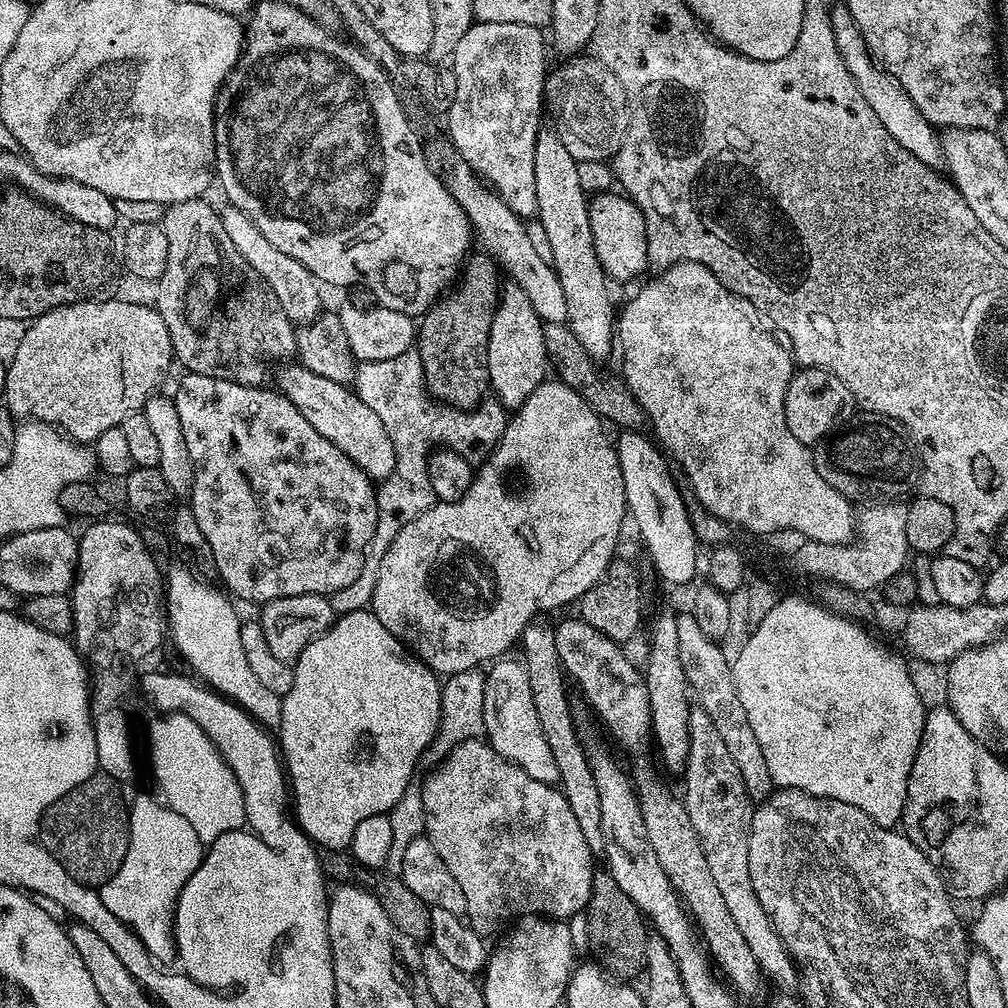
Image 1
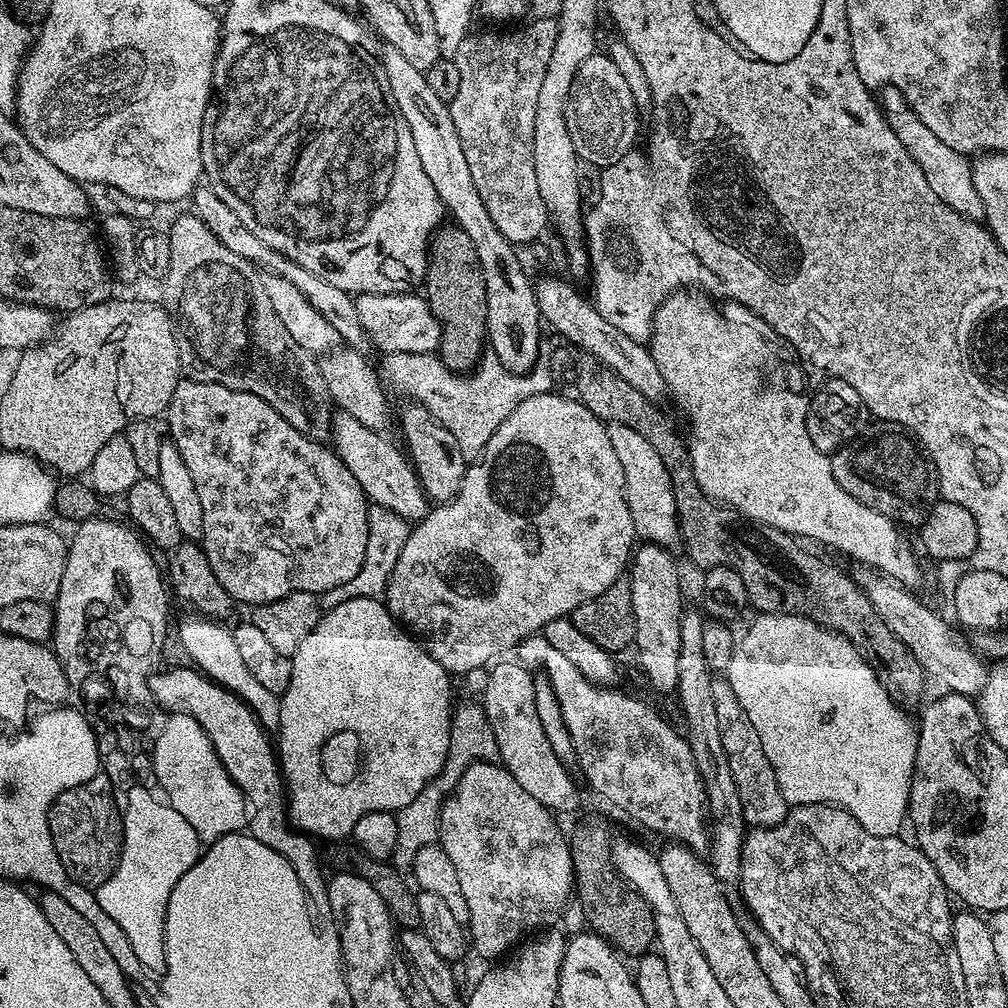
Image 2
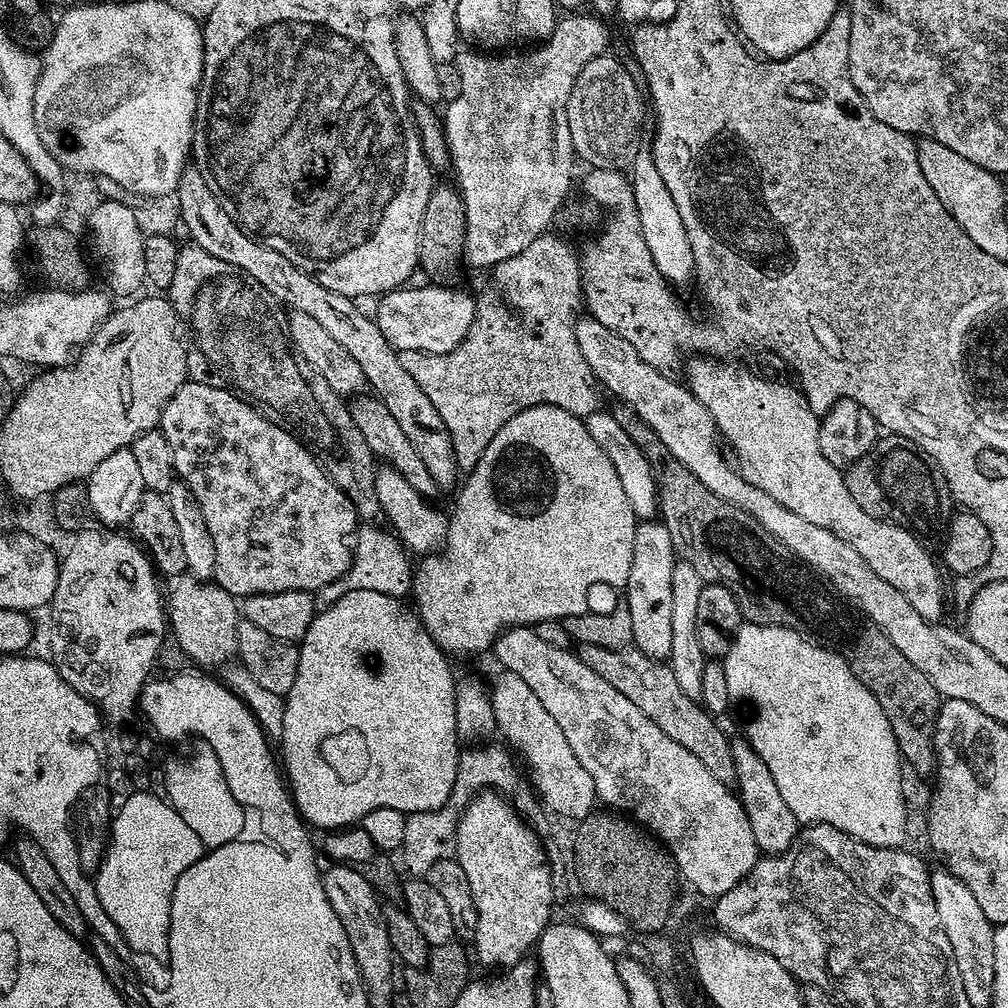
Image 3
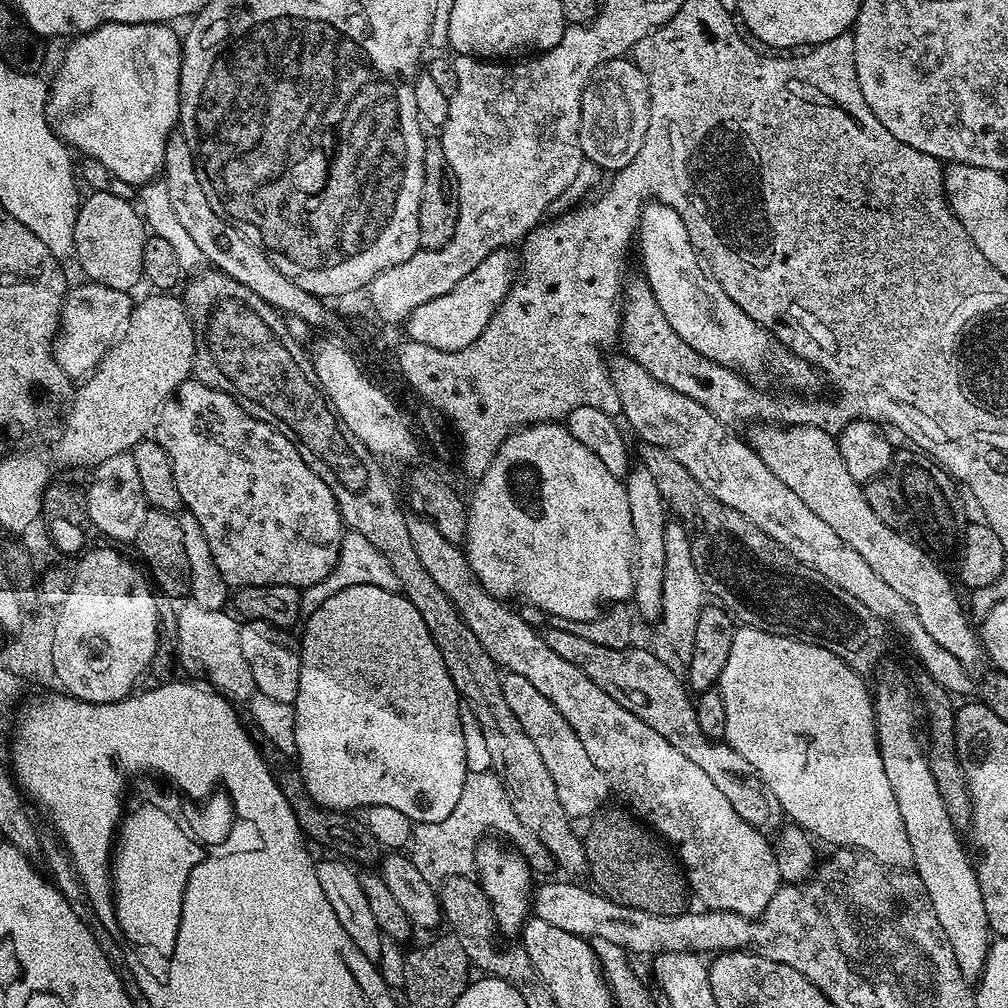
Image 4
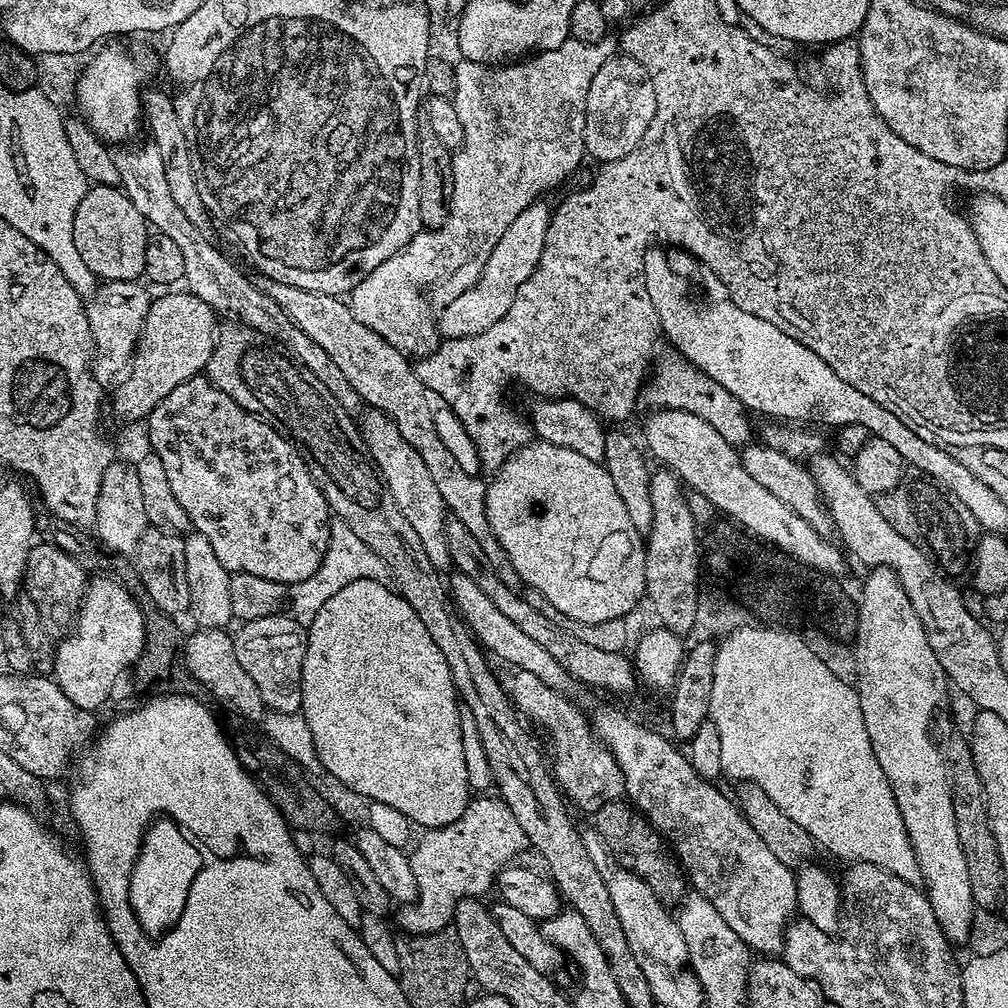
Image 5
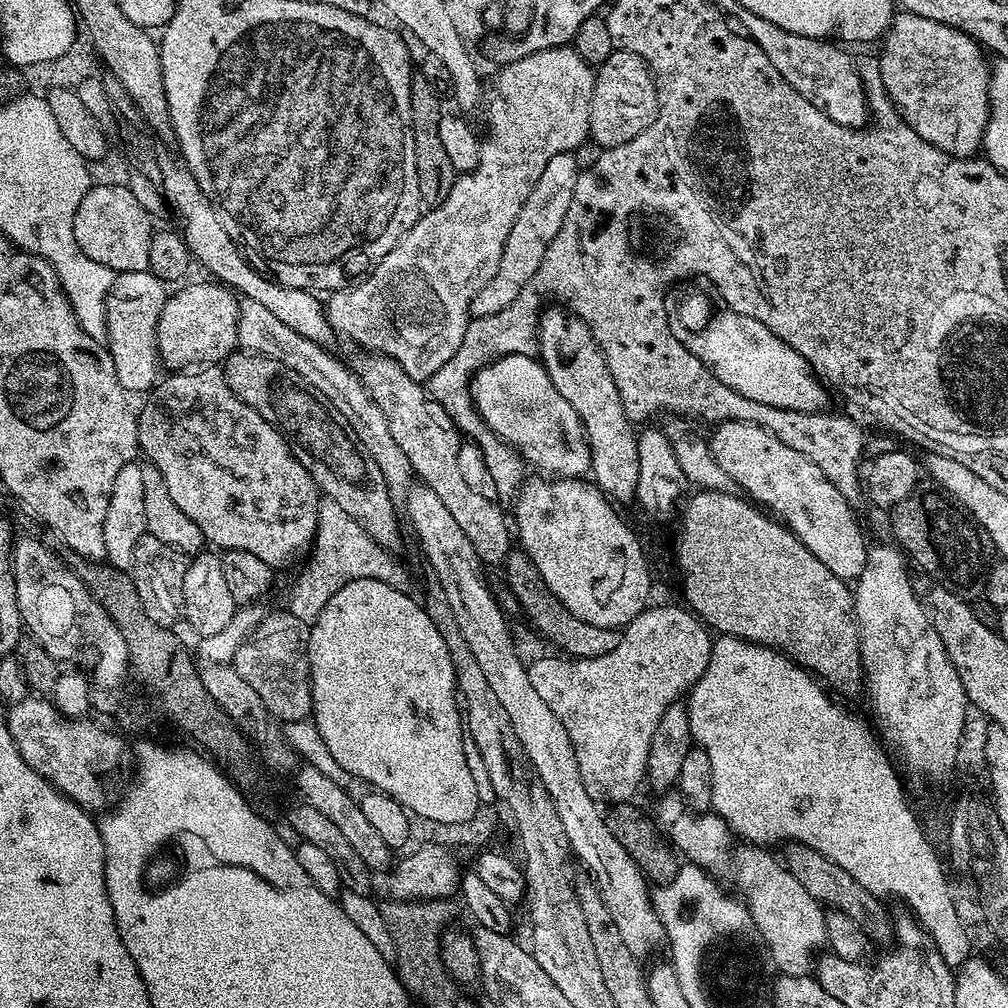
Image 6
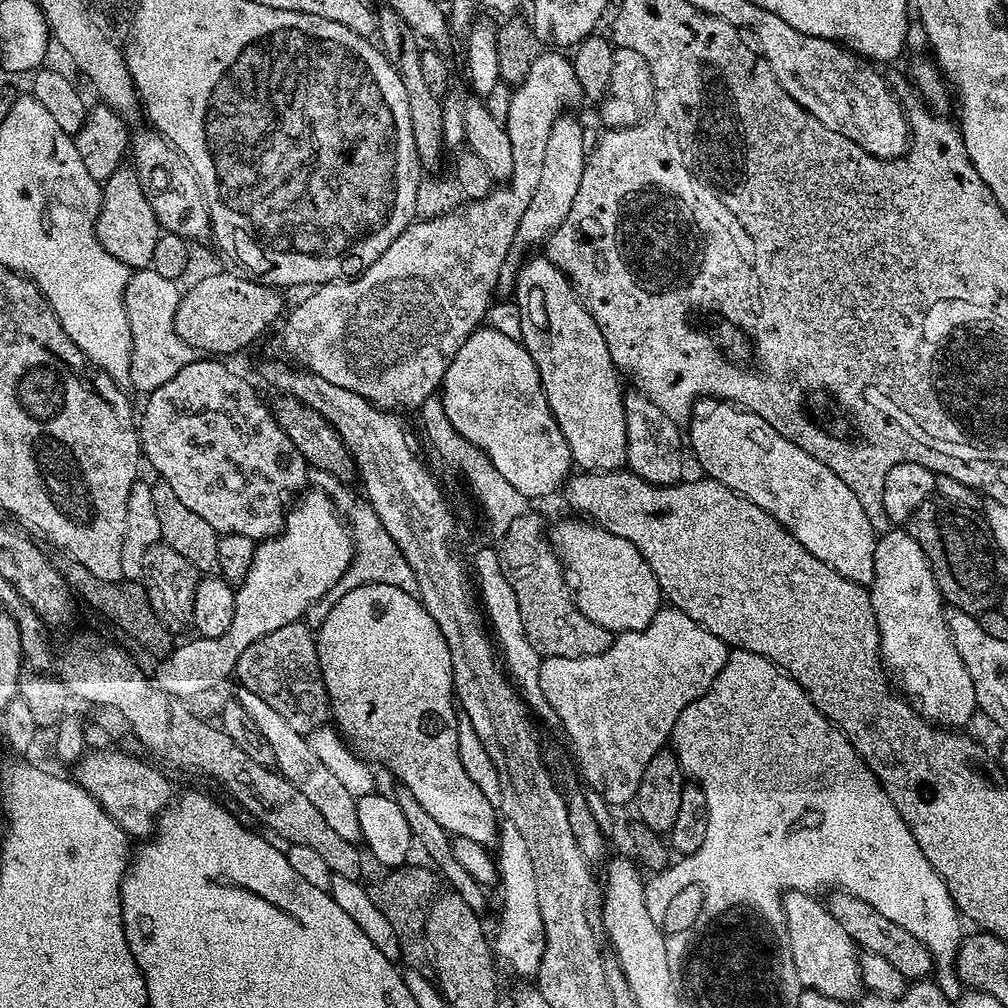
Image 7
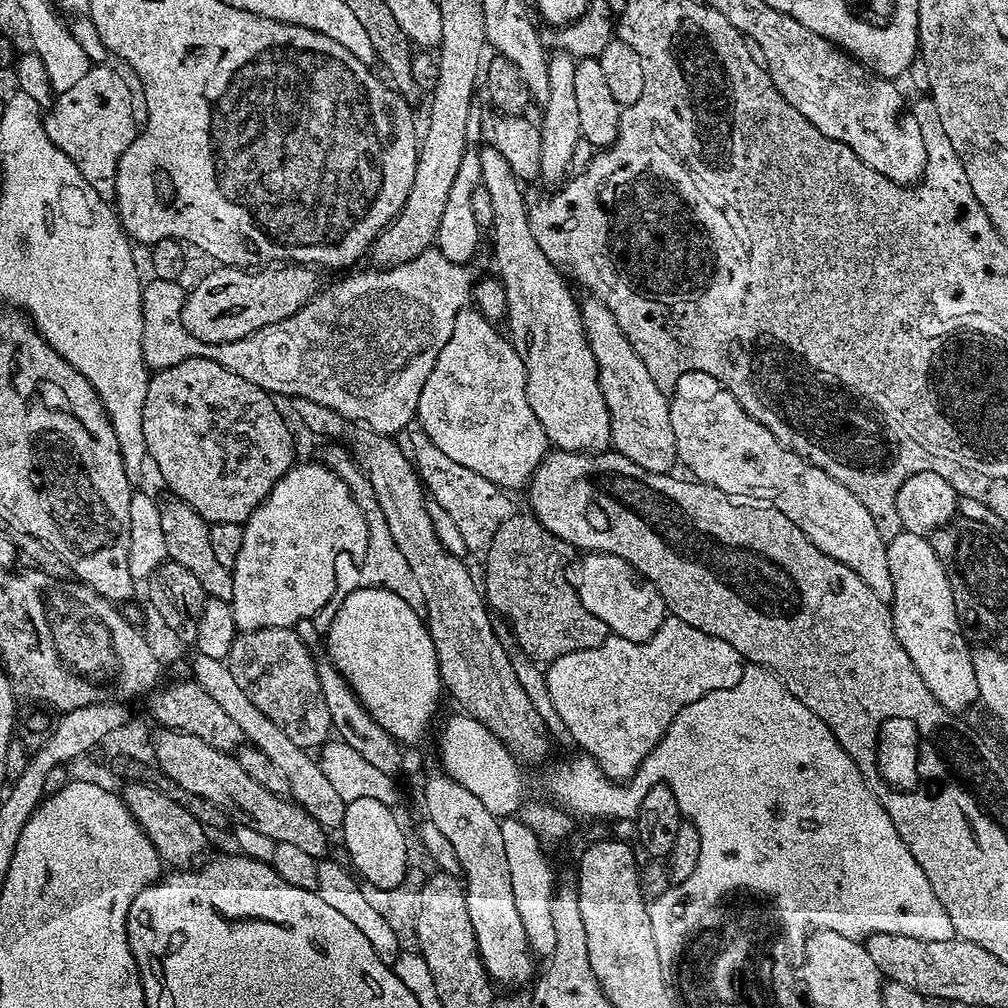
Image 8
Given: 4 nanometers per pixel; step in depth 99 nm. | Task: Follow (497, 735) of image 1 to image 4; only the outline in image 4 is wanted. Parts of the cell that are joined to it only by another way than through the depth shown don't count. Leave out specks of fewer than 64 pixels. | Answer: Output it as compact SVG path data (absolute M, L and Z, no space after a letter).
M507 673L502 682L502 694L506 694L506 702L510 710L514 710L514 718L522 722L522 730L530 734L530 742L534 742L538 754L542 754L542 762L546 762L546 770L550 770L550 778L554 778L554 790L558 790L558 802L562 802L562 810L570 818L576 816L591 817L605 807L607 796L610 796L608 776L586 754L582 742L578 742L578 734L570 730L570 722L558 714L554 702L546 698L531 682L526 682L522 674Z

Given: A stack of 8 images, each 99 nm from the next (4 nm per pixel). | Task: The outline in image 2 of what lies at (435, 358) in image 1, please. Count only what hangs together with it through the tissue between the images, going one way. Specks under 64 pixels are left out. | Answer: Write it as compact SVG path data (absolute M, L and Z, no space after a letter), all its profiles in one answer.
M441 226L432 233L428 245L428 269L422 285L432 313L440 323L440 346L438 355L440 361L452 372L468 374L480 363L482 353L486 348L486 278L482 274L482 266L478 258L478 250L474 250L474 242L462 229L455 226Z

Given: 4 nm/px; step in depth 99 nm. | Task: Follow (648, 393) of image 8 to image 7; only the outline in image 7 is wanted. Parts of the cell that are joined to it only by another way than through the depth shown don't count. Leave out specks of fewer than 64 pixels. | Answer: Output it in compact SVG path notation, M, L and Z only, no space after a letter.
M631 391L624 392L627 467L635 476L651 484L675 484L685 475L681 425L666 418L666 414L662 414L662 410L658 410L658 406L643 392Z

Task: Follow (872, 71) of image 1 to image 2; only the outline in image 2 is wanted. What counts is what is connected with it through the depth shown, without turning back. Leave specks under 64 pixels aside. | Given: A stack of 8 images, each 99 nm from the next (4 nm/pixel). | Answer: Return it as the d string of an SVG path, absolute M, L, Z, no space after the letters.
M885 87L879 93L878 103L883 111L884 117L888 119L890 130L898 137L898 142L906 146L906 154L918 162L918 170L926 174L926 182L930 182L930 190L950 206L958 214L962 214L967 220L977 222L984 219L984 203L982 198L978 198L978 190L974 187L974 174L972 173L972 160L967 155L958 150L953 150L951 146L946 146L946 142L939 140L934 133L926 127L926 122L914 114L914 110L906 101L904 95L896 88Z

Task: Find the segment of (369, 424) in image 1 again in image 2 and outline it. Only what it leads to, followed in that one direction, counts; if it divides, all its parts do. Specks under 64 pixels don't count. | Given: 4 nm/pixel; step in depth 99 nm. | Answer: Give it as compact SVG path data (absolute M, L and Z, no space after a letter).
M337 411L332 417L330 433L334 451L340 461L358 478L358 486L362 486L364 495L372 504L382 506L403 520L419 522L430 510L428 495L420 485L420 479L405 453L400 452L387 440L384 432L370 430L370 426L362 426L358 418L350 418L350 414Z

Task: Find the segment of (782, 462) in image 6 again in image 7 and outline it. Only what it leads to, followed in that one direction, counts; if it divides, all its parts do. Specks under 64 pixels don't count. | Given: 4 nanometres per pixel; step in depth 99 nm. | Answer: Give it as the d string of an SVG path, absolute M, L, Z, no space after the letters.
M727 402L713 403L709 412L693 415L686 428L686 444L696 455L700 468L709 480L716 480L722 486L729 488L743 496L745 500L754 502L766 514L770 514L795 540L802 542L818 562L826 562L842 578L850 578L850 582L871 585L874 578L874 546L878 539L870 526L870 518L866 518L866 510L862 510L862 502L854 495L854 490L830 470L818 458L806 454L794 442L782 438L770 422L758 418L758 414L748 412L744 408L737 408L735 404Z

